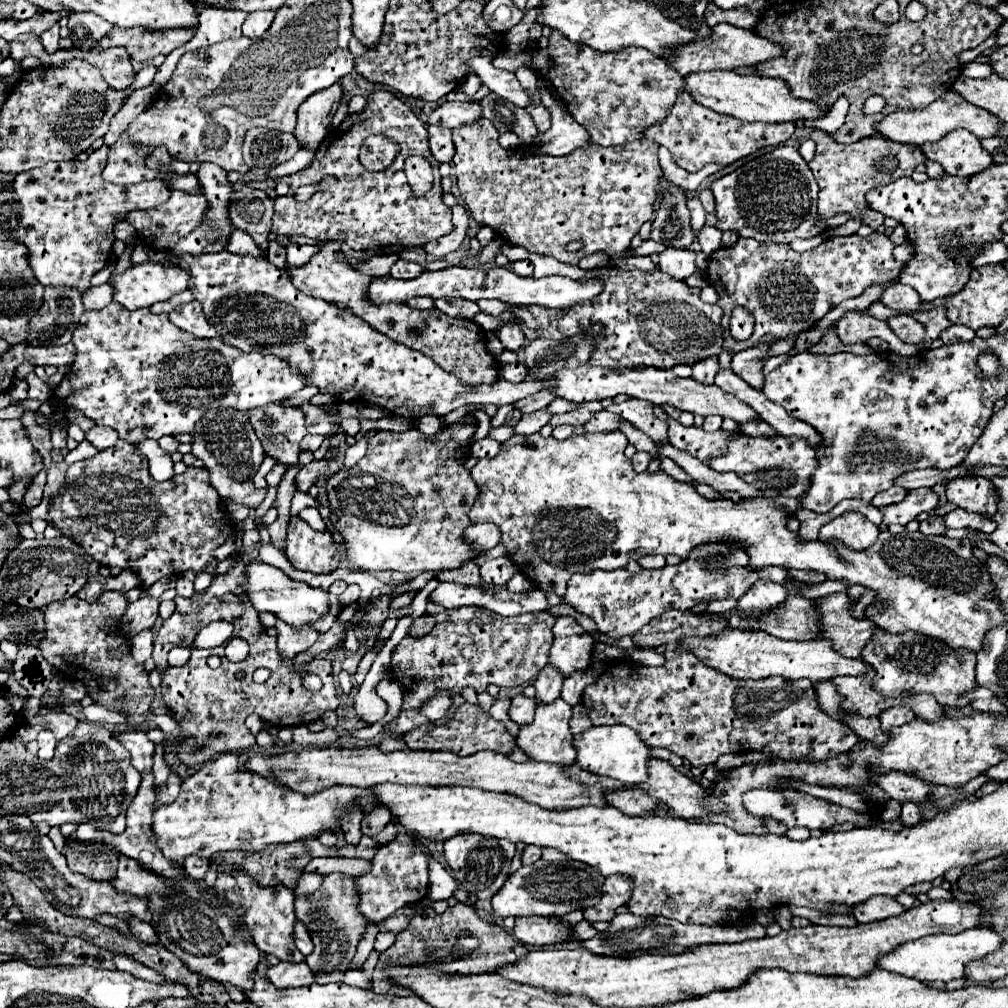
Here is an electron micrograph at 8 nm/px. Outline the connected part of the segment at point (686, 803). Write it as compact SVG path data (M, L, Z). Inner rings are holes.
M658 758L648 760L646 782L640 782L640 786L632 786L632 788L624 788L624 790L604 790L604 794L606 794L606 802L610 806L616 806L618 810L622 810L628 816L640 816L640 818L654 816L654 808L658 804L670 806L674 810L676 818L702 818L710 810L720 812L720 800L716 796L706 794L706 790L696 780L684 776L670 762L658 760Z

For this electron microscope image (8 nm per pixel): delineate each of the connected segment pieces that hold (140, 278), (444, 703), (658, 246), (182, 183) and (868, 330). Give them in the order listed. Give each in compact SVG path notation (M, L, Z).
M144 262L140 266L130 266L126 272L112 276L108 282L114 288L112 300L122 304L128 310L138 310L138 308L148 308L160 300L170 300L174 294L180 294L188 288L190 276L180 270L178 266L162 266L154 262Z
M446 690L436 692L436 696L422 706L422 714L428 716L432 722L444 718L448 714L448 710L450 710L450 696Z
M646 240L638 250L630 250L632 254L654 254L661 253L666 248L666 244L662 244L662 242L652 242L652 240Z
M174 174L170 178L170 186L176 188L176 190L182 190L182 192L190 192L190 194L200 192L200 182L198 182L198 178L194 174L188 174L188 176Z
M846 312L844 318L838 322L836 330L840 342L844 344L856 344L856 342L866 342L868 338L882 338L890 344L890 350L898 356L914 356L918 354L918 346L904 344L894 336L890 326L886 322L880 322L872 318L868 312Z

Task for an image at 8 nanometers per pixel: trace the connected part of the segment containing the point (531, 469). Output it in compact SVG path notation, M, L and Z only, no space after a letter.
M612 430L612 432L604 432L604 434L582 434L582 436L572 436L572 438L566 438L566 440L556 440L556 438L542 438L538 432L532 434L532 436L512 436L508 442L502 444L502 450L496 458L482 458L478 460L478 464L472 468L472 478L476 482L476 486L480 488L480 496L476 500L476 504L472 506L470 510L470 520L474 522L494 522L496 526L500 526L502 530L502 544L508 548L508 558L520 566L520 572L540 590L546 590L546 592L554 592L558 596L562 596L566 592L566 582L570 580L572 574L580 572L580 574L592 574L594 570L616 570L616 568L626 568L630 560L640 560L642 556L648 556L648 554L676 554L680 556L682 560L688 558L690 550L700 546L700 544L708 544L708 542L730 542L738 548L742 548L750 562L748 566L752 570L760 570L760 568L766 568L766 566L780 566L780 568L798 568L798 570L814 570L814 572L822 572L826 574L828 580L846 580L848 586L854 586L854 584L860 584L864 588L870 588L872 592L876 592L874 596L874 602L866 608L866 618L872 618L872 622L876 622L876 626L880 626L882 630L888 630L892 634L900 634L900 632L906 632L906 630L914 630L914 632L920 632L920 634L926 634L926 636L934 636L938 640L944 640L950 648L968 648L968 650L974 650L978 652L982 648L982 640L984 640L984 634L1006 622L1006 614L1002 612L1000 608L1000 602L994 600L994 598L988 598L990 594L990 588L992 588L992 582L990 582L990 574L986 570L986 564L980 562L974 552L972 552L972 542L970 540L952 540L952 538L946 538L946 536L926 536L922 534L920 530L916 532L898 532L898 534L892 534L890 530L884 530L880 532L876 544L868 546L866 550L852 550L848 546L844 546L842 542L838 540L830 540L830 544L836 548L836 552L830 552L828 544L824 544L822 540L802 540L798 536L798 532L792 532L788 530L788 520L792 516L792 512L788 510L780 510L780 506L776 506L776 502L772 500L742 500L742 502L732 502L732 500L726 500L726 498L706 498L706 496L700 496L696 492L696 488L692 484L686 484L686 482L678 482L674 480L672 476L664 474L664 472L656 472L656 474L650 474L650 472L640 472L636 474L634 468L632 468L632 462L624 456L624 450L628 446L628 440L622 432L618 430Z

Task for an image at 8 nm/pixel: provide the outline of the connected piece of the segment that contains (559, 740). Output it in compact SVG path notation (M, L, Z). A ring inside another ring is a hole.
M558 698L554 704L538 704L534 722L528 726L522 726L518 732L518 748L522 748L524 754L528 754L530 760L536 762L550 762L560 764L564 768L576 764L576 750L572 746L572 732L568 728L568 720L572 716L572 706L568 706L562 698Z

